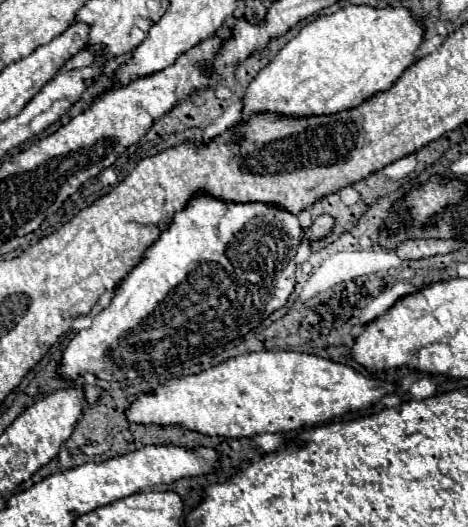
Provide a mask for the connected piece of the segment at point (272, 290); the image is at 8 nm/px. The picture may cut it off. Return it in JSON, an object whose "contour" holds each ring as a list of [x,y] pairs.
{"contour":[[[198,195],[194,197],[188,207],[184,207],[180,213],[174,215],[172,225],[160,235],[160,239],[146,251],[144,259],[128,273],[128,277],[122,281],[122,285],[118,287],[110,307],[102,309],[98,315],[92,317],[92,325],[84,331],[80,331],[66,347],[64,355],[62,355],[62,363],[60,363],[60,375],[66,379],[76,379],[78,375],[84,373],[94,373],[100,379],[106,381],[122,381],[122,379],[136,379],[136,377],[146,377],[146,375],[162,375],[168,367],[174,365],[182,365],[184,361],[196,359],[204,353],[210,353],[218,347],[224,347],[226,341],[244,337],[246,333],[250,333],[252,329],[256,329],[264,319],[268,319],[274,311],[278,311],[280,307],[284,307],[288,303],[288,297],[294,291],[296,279],[294,279],[294,255],[296,249],[300,245],[302,237],[302,227],[298,223],[298,217],[278,209],[276,205],[266,205],[266,203],[224,203],[218,201],[210,195]]]}

